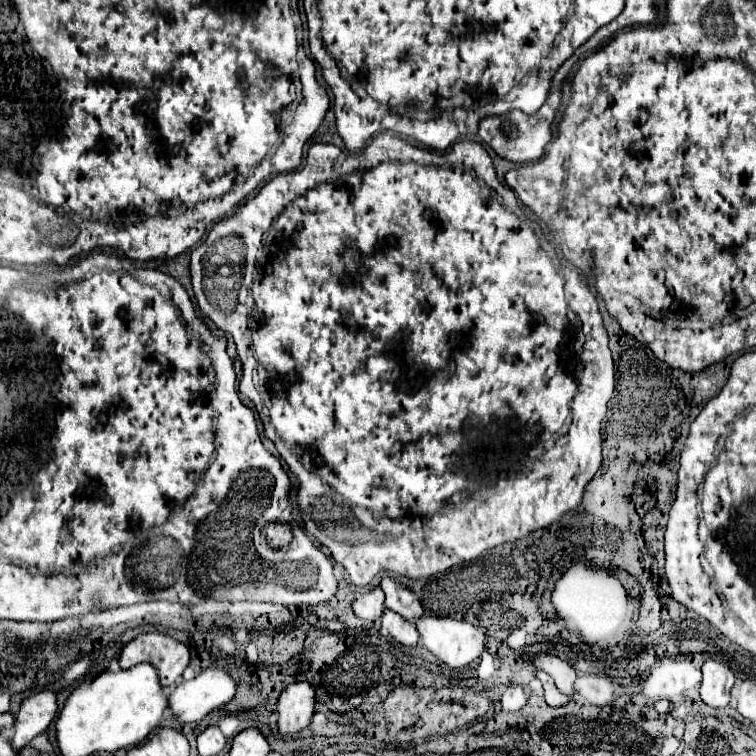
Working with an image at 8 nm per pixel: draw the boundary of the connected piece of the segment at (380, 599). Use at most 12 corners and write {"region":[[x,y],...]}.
{"region":[[372,587],[352,601],[360,619],[380,619],[384,611],[382,589]]}

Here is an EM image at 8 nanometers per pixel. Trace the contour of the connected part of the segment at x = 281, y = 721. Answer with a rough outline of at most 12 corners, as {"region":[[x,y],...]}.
{"region":[[290,683],[278,697],[278,731],[290,737],[308,727],[316,689]]}

